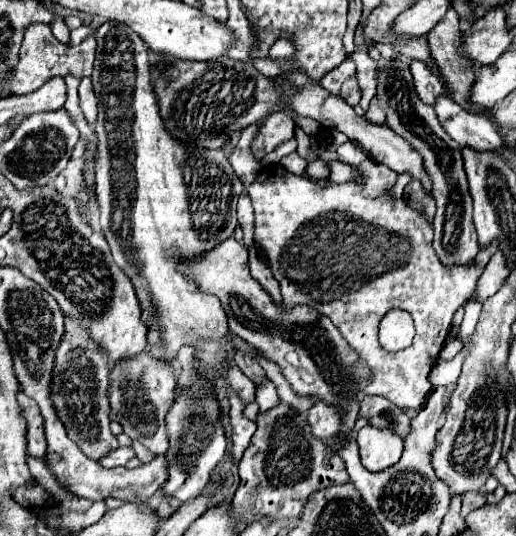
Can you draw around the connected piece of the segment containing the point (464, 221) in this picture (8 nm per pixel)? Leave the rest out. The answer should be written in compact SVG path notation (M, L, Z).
M405 58L397 60L393 66L379 70L379 84L377 84L377 98L381 108L387 114L387 126L391 126L399 136L403 136L425 160L425 170L433 178L433 198L437 202L437 214L433 220L433 248L441 264L445 266L469 266L475 262L479 252L477 232L473 226L473 200L469 196L467 178L463 170L463 156L461 148L453 138L443 130L437 120L437 114L431 106L425 106L413 86L413 76Z

